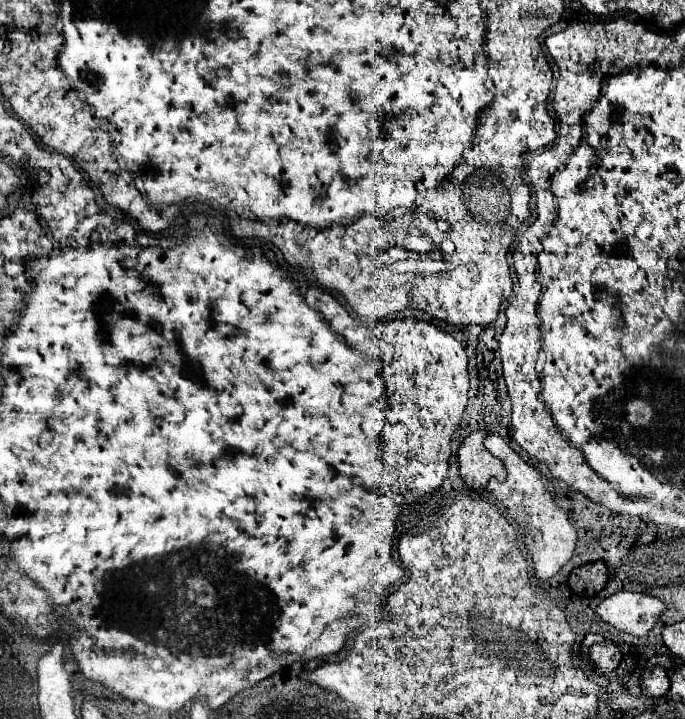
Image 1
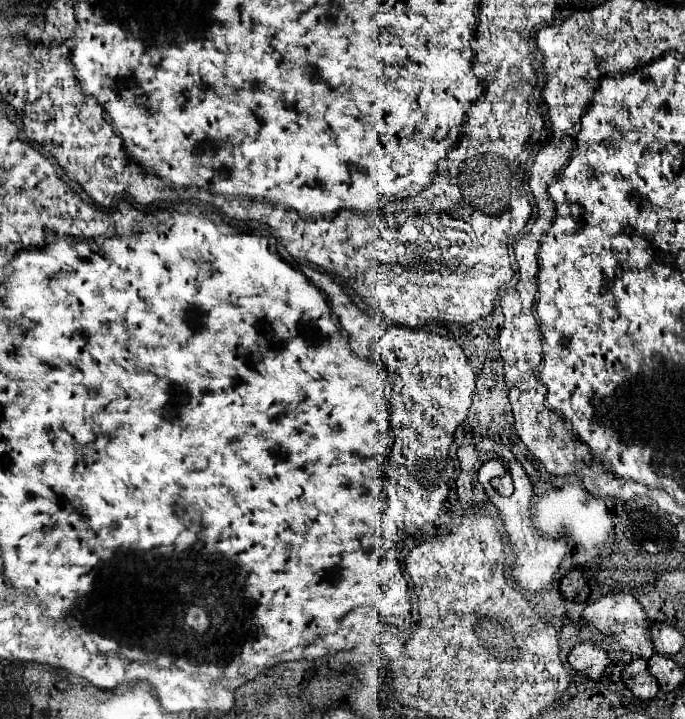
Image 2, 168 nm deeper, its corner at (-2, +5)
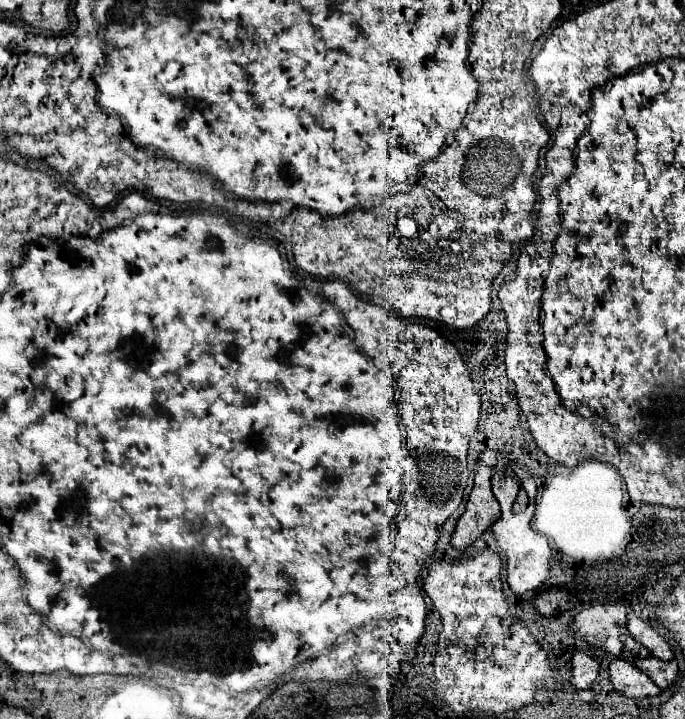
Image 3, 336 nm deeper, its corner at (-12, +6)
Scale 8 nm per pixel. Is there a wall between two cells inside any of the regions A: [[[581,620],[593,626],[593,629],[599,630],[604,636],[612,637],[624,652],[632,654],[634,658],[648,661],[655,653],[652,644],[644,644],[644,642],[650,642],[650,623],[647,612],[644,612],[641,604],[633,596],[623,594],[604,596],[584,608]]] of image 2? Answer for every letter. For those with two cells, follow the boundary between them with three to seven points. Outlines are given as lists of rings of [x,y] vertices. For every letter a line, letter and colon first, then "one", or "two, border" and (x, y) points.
A: one

